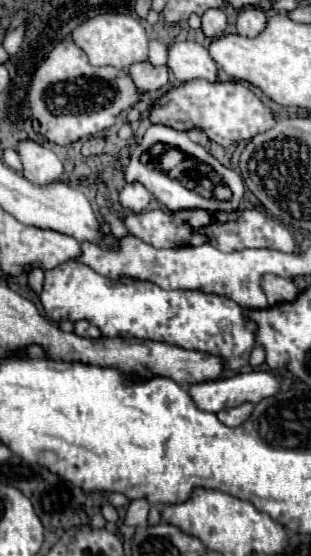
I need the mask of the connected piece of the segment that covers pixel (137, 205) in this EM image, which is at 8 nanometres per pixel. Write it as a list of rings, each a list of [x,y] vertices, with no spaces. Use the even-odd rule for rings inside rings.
[[[131,183],[131,185],[125,185],[123,191],[121,191],[121,197],[119,197],[121,205],[133,213],[141,213],[149,207],[151,203],[151,193],[141,185],[141,183]]]

